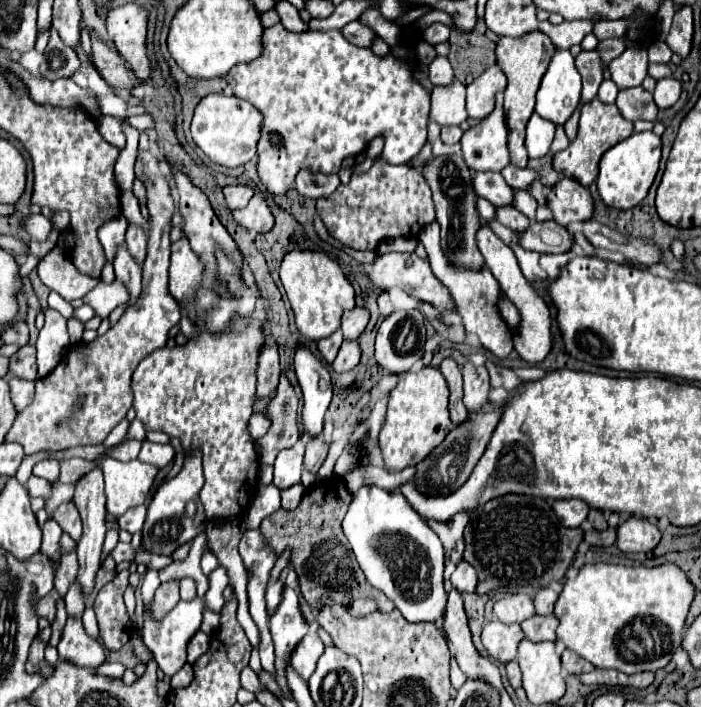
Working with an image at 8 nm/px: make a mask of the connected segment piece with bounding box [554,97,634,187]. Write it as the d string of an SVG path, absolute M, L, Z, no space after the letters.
M594 97L590 103L582 105L578 137L570 143L570 147L566 151L560 151L560 153L554 155L554 169L562 177L576 179L584 187L588 187L598 177L598 163L600 163L602 155L610 147L614 147L616 143L628 139L632 133L634 133L634 125L622 117L622 113L618 111L616 105L606 105L606 103L602 103L600 99Z

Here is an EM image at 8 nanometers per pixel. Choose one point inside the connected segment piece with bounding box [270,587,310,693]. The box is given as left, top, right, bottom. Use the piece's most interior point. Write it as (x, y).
(288, 626)

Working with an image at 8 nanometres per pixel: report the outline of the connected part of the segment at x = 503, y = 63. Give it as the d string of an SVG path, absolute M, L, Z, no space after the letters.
M530 31L522 37L502 37L496 47L498 65L508 77L508 87L504 91L504 113L506 113L506 127L508 130L508 149L512 165L526 167L528 165L528 151L524 145L526 137L526 123L534 113L534 97L540 87L540 81L546 73L544 69L544 55L546 55L546 35L542 31Z

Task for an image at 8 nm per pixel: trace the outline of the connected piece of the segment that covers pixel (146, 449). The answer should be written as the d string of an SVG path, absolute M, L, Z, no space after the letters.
M142 441L138 459L162 469L174 459L174 449L172 449L172 445L158 445L158 443L150 443L150 441Z

